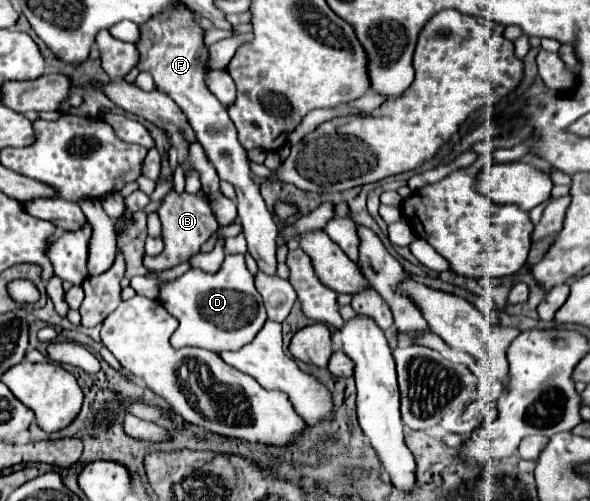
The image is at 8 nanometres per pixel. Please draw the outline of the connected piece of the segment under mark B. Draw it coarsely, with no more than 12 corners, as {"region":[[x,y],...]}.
{"region":[[171,191],[159,215],[165,249],[145,257],[165,271],[199,253],[219,229],[205,191]]}

